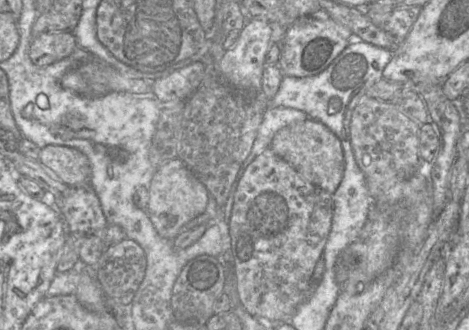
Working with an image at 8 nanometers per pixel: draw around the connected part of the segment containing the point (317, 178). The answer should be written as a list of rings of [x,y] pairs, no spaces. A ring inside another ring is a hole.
[[[307,118],[279,130],[270,149],[288,162],[308,182],[333,194],[344,173],[344,156],[340,140],[323,123]]]

